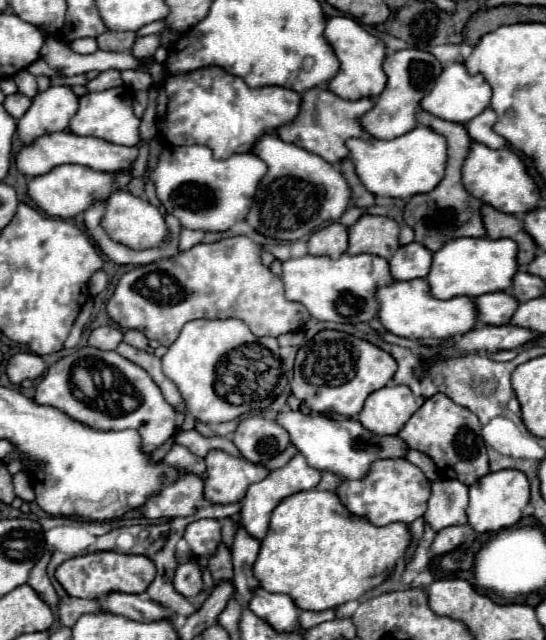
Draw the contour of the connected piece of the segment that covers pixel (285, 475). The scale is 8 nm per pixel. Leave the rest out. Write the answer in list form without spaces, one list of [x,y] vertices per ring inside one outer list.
[[[298,452],[286,466],[282,466],[278,470],[272,470],[264,480],[260,480],[260,482],[256,482],[256,484],[252,484],[248,488],[248,492],[244,496],[244,502],[242,502],[242,510],[240,510],[242,526],[248,530],[248,534],[252,534],[254,538],[262,540],[266,536],[266,530],[268,530],[270,514],[278,506],[278,502],[284,500],[290,494],[296,494],[296,492],[302,492],[302,490],[312,490],[314,486],[318,486],[320,478],[322,478],[320,470],[308,466],[304,456]]]

